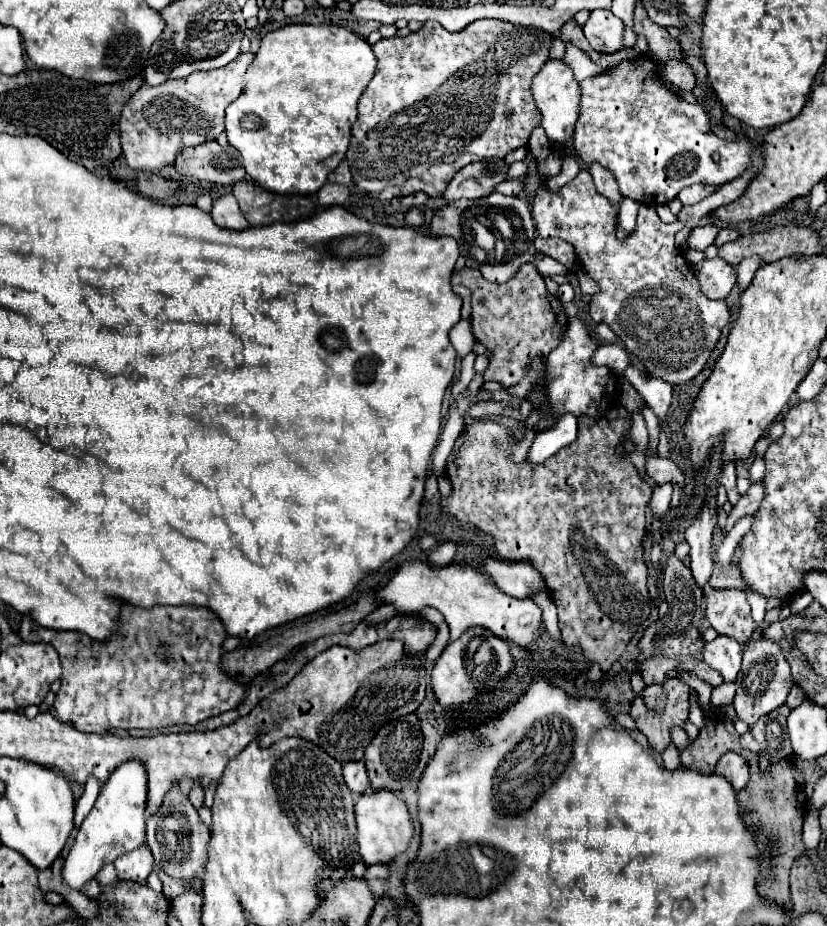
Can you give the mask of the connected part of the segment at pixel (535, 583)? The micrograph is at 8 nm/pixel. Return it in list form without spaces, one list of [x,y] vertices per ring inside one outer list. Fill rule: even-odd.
[[[484,560],[486,576],[508,596],[512,598],[528,598],[540,590],[544,590],[542,574],[530,566],[530,562],[506,562],[506,560]]]

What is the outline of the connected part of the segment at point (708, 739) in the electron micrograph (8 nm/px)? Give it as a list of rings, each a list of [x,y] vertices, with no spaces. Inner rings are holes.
[[[714,718],[706,720],[706,722],[708,722],[708,726],[704,730],[700,730],[700,736],[696,740],[692,740],[692,746],[680,754],[684,768],[711,774],[720,757],[724,756],[724,752],[738,752],[740,756],[744,756],[748,760],[748,764],[758,762],[758,756],[754,752],[748,752],[740,746],[740,742],[738,742],[740,736],[734,730],[732,722],[728,722],[724,718],[718,718],[716,724],[714,724]]]

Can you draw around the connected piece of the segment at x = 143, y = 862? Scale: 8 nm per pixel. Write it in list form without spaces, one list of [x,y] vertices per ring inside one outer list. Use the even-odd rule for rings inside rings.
[[[144,844],[138,850],[134,850],[134,854],[124,854],[122,858],[118,858],[118,862],[114,862],[114,866],[116,866],[120,880],[146,882],[148,874],[152,872],[154,858],[150,854],[150,848]]]

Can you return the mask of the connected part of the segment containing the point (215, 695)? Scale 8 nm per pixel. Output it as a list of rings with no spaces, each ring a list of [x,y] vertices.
[[[128,602],[122,604],[120,608],[120,628],[110,634],[104,640],[94,640],[82,632],[64,632],[64,630],[52,630],[52,628],[42,628],[42,626],[36,626],[30,618],[22,618],[22,620],[28,620],[30,624],[30,642],[38,642],[38,640],[50,640],[50,644],[58,650],[60,654],[60,660],[62,660],[62,686],[56,694],[56,700],[54,700],[54,710],[56,710],[56,716],[62,718],[62,722],[70,722],[74,728],[82,730],[82,732],[108,732],[108,730],[118,730],[118,728],[124,728],[124,730],[132,730],[132,728],[156,728],[156,726],[166,726],[166,724],[198,724],[206,718],[212,718],[212,716],[218,716],[218,714],[224,714],[228,710],[236,710],[236,706],[242,704],[242,700],[246,698],[246,684],[240,684],[236,680],[232,680],[232,676],[222,668],[222,662],[220,662],[220,656],[224,654],[224,648],[222,648],[222,640],[226,640],[226,628],[222,624],[222,620],[210,610],[210,608],[198,608],[198,606],[152,606],[152,608],[138,608],[138,606],[132,606]]]

